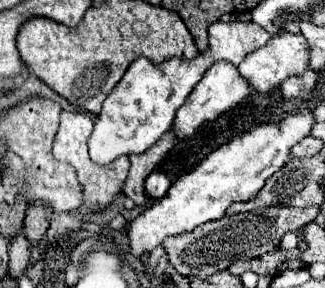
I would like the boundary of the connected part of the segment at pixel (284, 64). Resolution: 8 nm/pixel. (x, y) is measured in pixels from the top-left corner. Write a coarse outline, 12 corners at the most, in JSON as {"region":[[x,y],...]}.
{"region":[[277,32],[239,72],[257,92],[309,66],[305,36]]}

